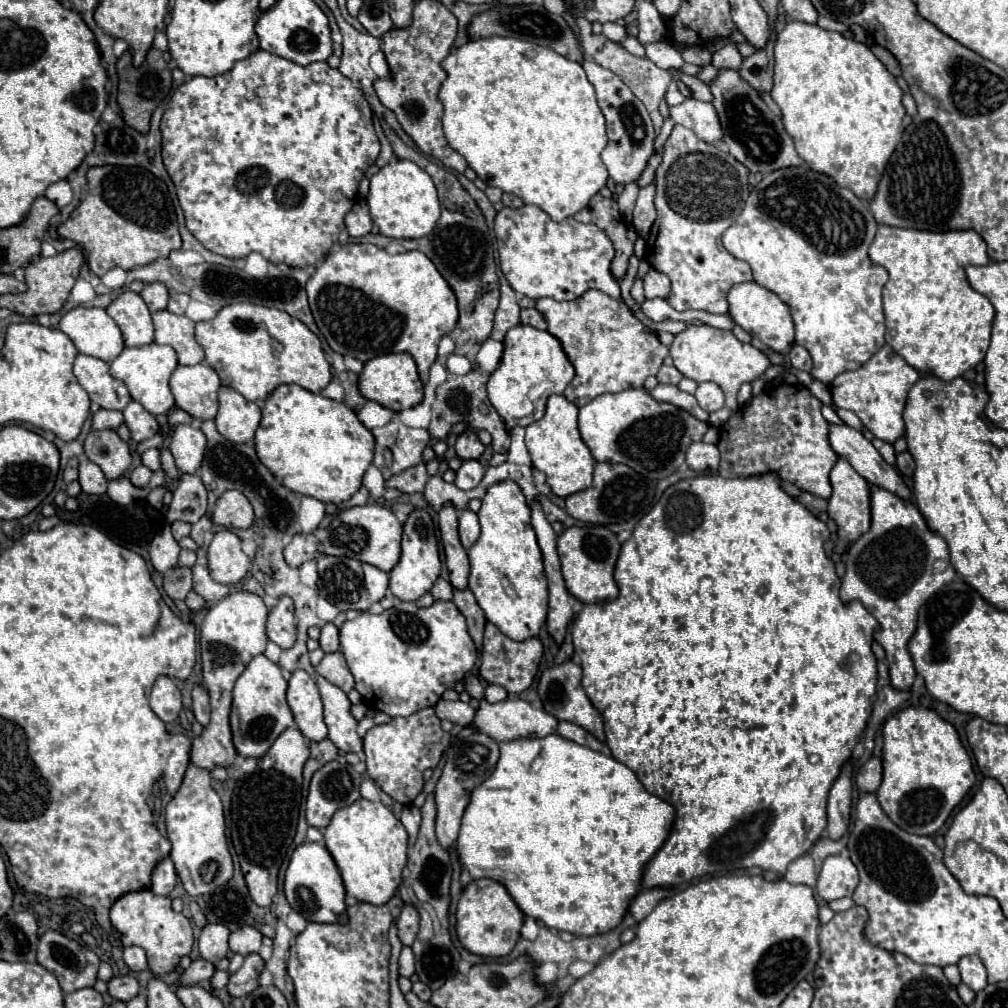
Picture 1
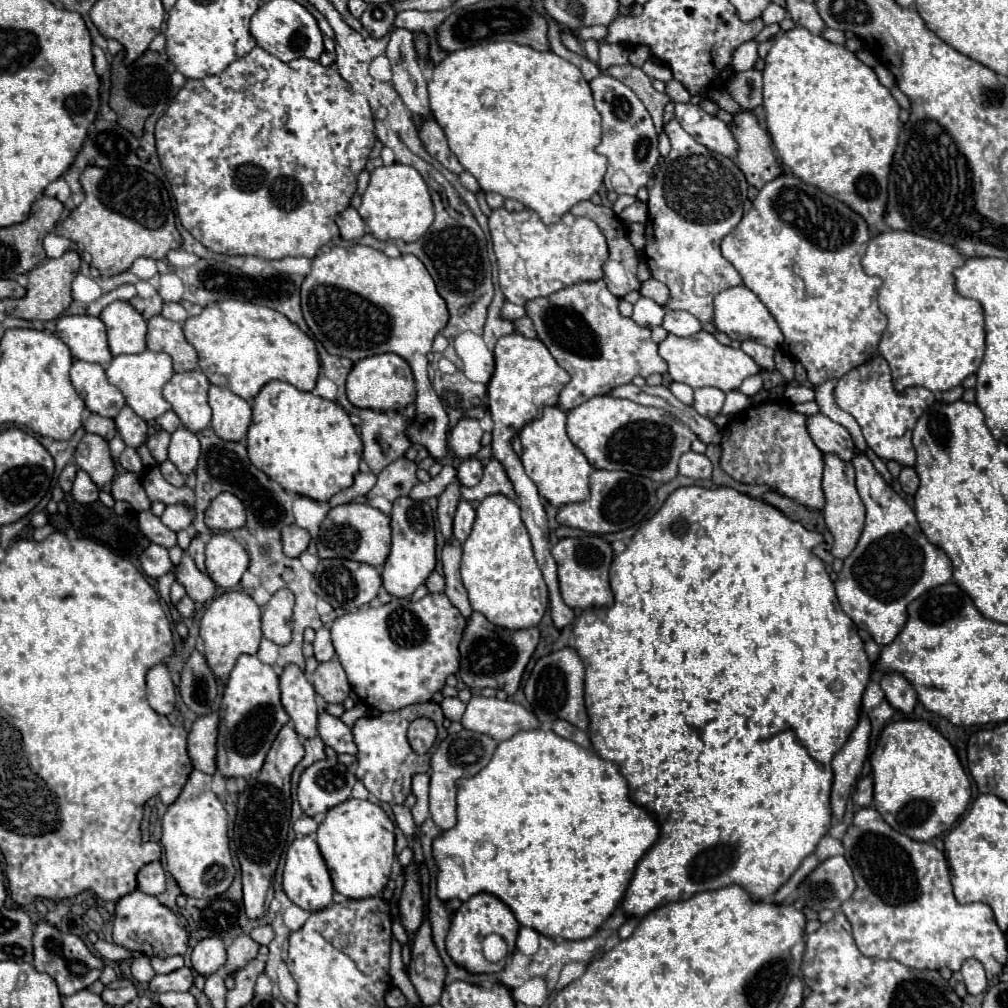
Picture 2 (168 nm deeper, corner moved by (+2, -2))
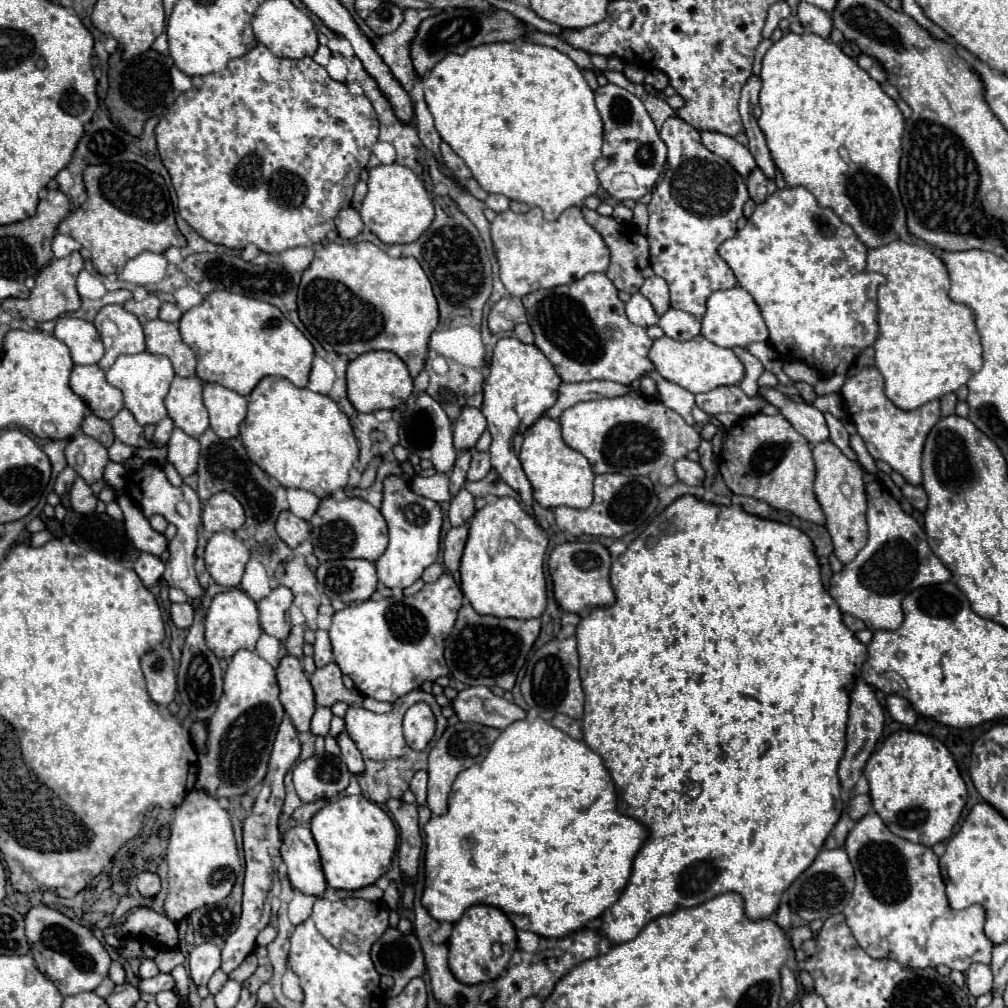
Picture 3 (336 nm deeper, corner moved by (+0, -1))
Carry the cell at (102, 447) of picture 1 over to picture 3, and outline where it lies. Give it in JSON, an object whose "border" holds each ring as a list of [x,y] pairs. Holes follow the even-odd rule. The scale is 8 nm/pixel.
{"border":[[[79,432],[65,448],[65,456],[67,456],[67,464],[71,468],[75,468],[77,474],[87,484],[103,480],[103,472],[109,462],[109,456],[107,456],[107,450],[101,442]]]}

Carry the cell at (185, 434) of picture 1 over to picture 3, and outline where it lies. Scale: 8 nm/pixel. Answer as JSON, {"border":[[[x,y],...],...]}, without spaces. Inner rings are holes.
{"border":[[[175,428],[171,440],[167,442],[167,460],[181,476],[193,474],[199,460],[199,442],[187,436],[181,428]]]}

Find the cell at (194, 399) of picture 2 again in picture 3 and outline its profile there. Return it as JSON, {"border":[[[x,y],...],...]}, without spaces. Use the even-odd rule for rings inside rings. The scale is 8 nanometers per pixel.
{"border":[[[175,376],[165,406],[177,428],[197,438],[209,428],[209,412],[203,404],[203,382],[197,376]]]}

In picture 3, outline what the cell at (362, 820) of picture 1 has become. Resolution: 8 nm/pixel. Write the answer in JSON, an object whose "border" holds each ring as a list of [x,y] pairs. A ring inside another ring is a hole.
{"border":[[[339,796],[311,818],[311,832],[317,842],[327,884],[337,890],[359,890],[375,884],[389,868],[397,830],[391,818],[365,796]]]}

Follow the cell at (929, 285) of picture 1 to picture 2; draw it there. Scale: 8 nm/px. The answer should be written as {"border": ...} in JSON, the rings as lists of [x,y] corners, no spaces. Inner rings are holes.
{"border":[[[883,231],[869,241],[861,263],[867,275],[883,279],[879,289],[879,309],[887,315],[889,323],[879,341],[879,355],[889,363],[897,393],[905,393],[909,387],[925,387],[933,393],[949,391],[979,369],[985,353],[983,307],[973,299],[961,297],[955,291],[955,279],[951,277],[953,269],[963,265],[963,261],[965,257],[959,255],[955,247],[909,231]]]}

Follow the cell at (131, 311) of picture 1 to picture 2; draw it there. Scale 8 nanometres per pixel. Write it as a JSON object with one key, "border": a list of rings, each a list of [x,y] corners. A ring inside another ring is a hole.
{"border":[[[113,301],[101,311],[99,319],[107,327],[107,343],[113,357],[145,351],[147,323],[127,301]]]}

